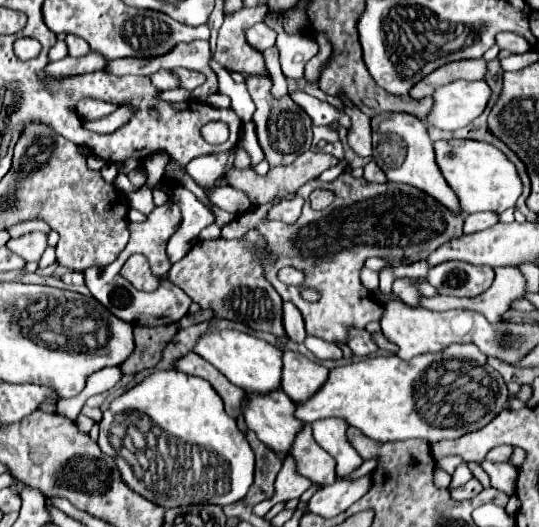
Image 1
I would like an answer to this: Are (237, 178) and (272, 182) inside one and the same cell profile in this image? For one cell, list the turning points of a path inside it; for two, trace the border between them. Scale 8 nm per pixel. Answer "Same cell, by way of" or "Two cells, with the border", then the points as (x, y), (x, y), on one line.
Same cell, by way of (256, 186)

